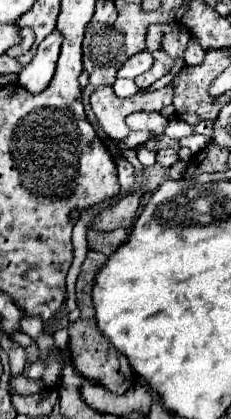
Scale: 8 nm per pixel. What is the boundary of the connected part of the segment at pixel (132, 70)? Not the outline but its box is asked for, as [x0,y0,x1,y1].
[118,50,154,78]

